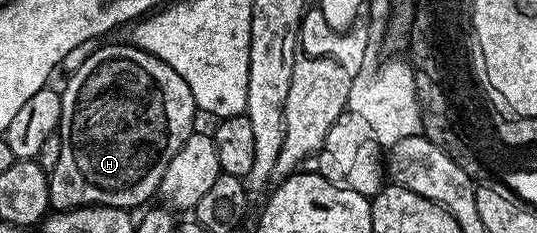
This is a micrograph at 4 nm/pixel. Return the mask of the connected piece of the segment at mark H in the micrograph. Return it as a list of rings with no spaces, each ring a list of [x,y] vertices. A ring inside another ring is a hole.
[[[126,44],[126,46],[104,46],[98,45],[97,50],[88,56],[87,60],[71,75],[64,79],[65,90],[60,91],[61,96],[61,125],[59,133],[61,135],[61,147],[59,148],[59,164],[48,171],[49,175],[49,205],[54,211],[73,210],[77,206],[114,206],[132,211],[133,206],[144,207],[149,197],[156,195],[161,189],[163,172],[167,172],[167,164],[175,160],[179,148],[189,139],[189,135],[194,133],[193,117],[199,114],[195,100],[192,98],[191,88],[187,81],[183,80],[179,72],[167,65],[163,60],[157,59],[155,55],[148,54],[139,49],[138,46]]]

